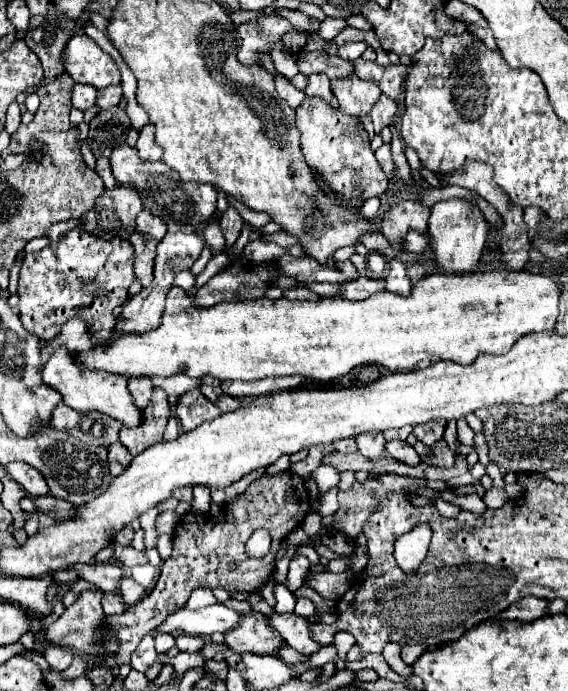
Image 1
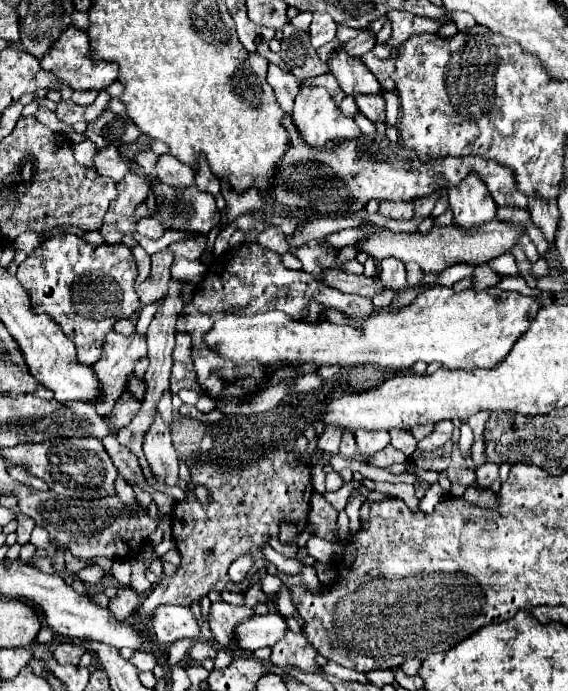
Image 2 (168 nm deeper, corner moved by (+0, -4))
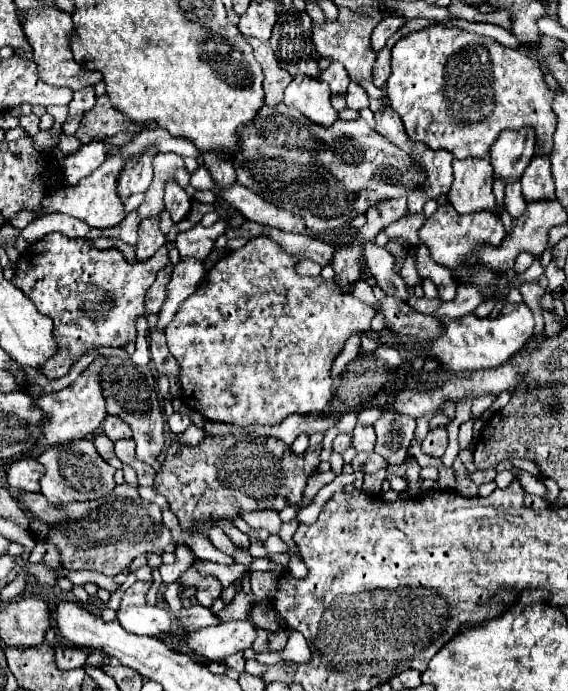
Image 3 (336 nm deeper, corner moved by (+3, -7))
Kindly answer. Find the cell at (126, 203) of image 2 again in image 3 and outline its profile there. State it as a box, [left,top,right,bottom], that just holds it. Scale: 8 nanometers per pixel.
[118,157,152,199]

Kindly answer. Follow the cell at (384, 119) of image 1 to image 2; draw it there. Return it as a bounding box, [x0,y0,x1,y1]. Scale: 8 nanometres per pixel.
[355,94,385,122]

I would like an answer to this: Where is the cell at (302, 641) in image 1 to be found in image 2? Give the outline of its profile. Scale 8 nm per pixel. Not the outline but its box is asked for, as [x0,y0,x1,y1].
[233,612,287,652]

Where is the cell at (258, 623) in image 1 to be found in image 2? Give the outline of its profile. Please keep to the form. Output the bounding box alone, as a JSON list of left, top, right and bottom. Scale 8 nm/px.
[209,602,253,646]

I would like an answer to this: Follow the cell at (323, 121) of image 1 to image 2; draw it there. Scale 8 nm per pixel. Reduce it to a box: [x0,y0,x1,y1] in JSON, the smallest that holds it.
[293,86,361,148]

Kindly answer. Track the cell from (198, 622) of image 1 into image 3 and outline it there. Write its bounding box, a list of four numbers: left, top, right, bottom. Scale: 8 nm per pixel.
[116,607,172,637]

